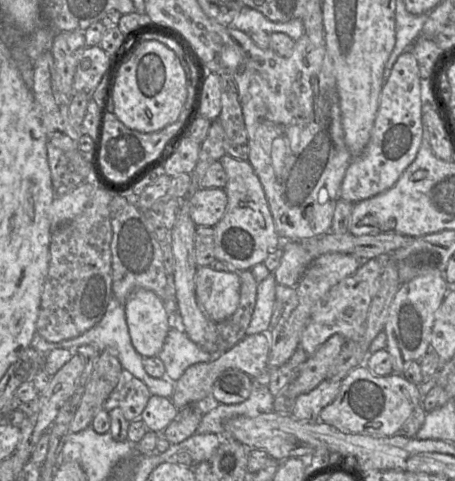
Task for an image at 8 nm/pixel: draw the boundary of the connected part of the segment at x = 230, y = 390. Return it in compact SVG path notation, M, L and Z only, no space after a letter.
M227 369L215 380L212 387L214 400L224 404L244 402L251 394L253 378L239 369Z

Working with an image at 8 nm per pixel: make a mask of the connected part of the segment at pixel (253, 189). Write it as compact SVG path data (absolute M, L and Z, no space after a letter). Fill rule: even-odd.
M225 154L219 162L227 176L223 188L227 206L222 219L213 226L215 258L234 265L239 271L251 270L256 264L263 263L271 252L282 247L282 238L275 230L263 186L249 161Z

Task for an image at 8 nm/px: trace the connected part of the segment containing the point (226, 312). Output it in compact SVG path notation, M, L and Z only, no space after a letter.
M198 267L195 275L196 299L201 311L213 322L229 318L240 301L239 273Z

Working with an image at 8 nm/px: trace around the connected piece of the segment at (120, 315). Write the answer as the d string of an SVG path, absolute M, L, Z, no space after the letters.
M112 296L102 319L83 334L59 342L49 342L45 340L41 335L39 335L37 332L35 332L30 347L33 347L42 354L47 354L53 349L64 348L75 350L82 345L92 345L93 347L98 347L100 351L114 350L115 356L117 356L124 371L142 380L148 387L151 395L158 395L171 399L174 392L174 385L168 382L167 380L162 379L162 377L151 377L145 371L143 366L144 357L142 357L134 348L129 334L129 328L125 314L125 304L120 303L114 296Z

